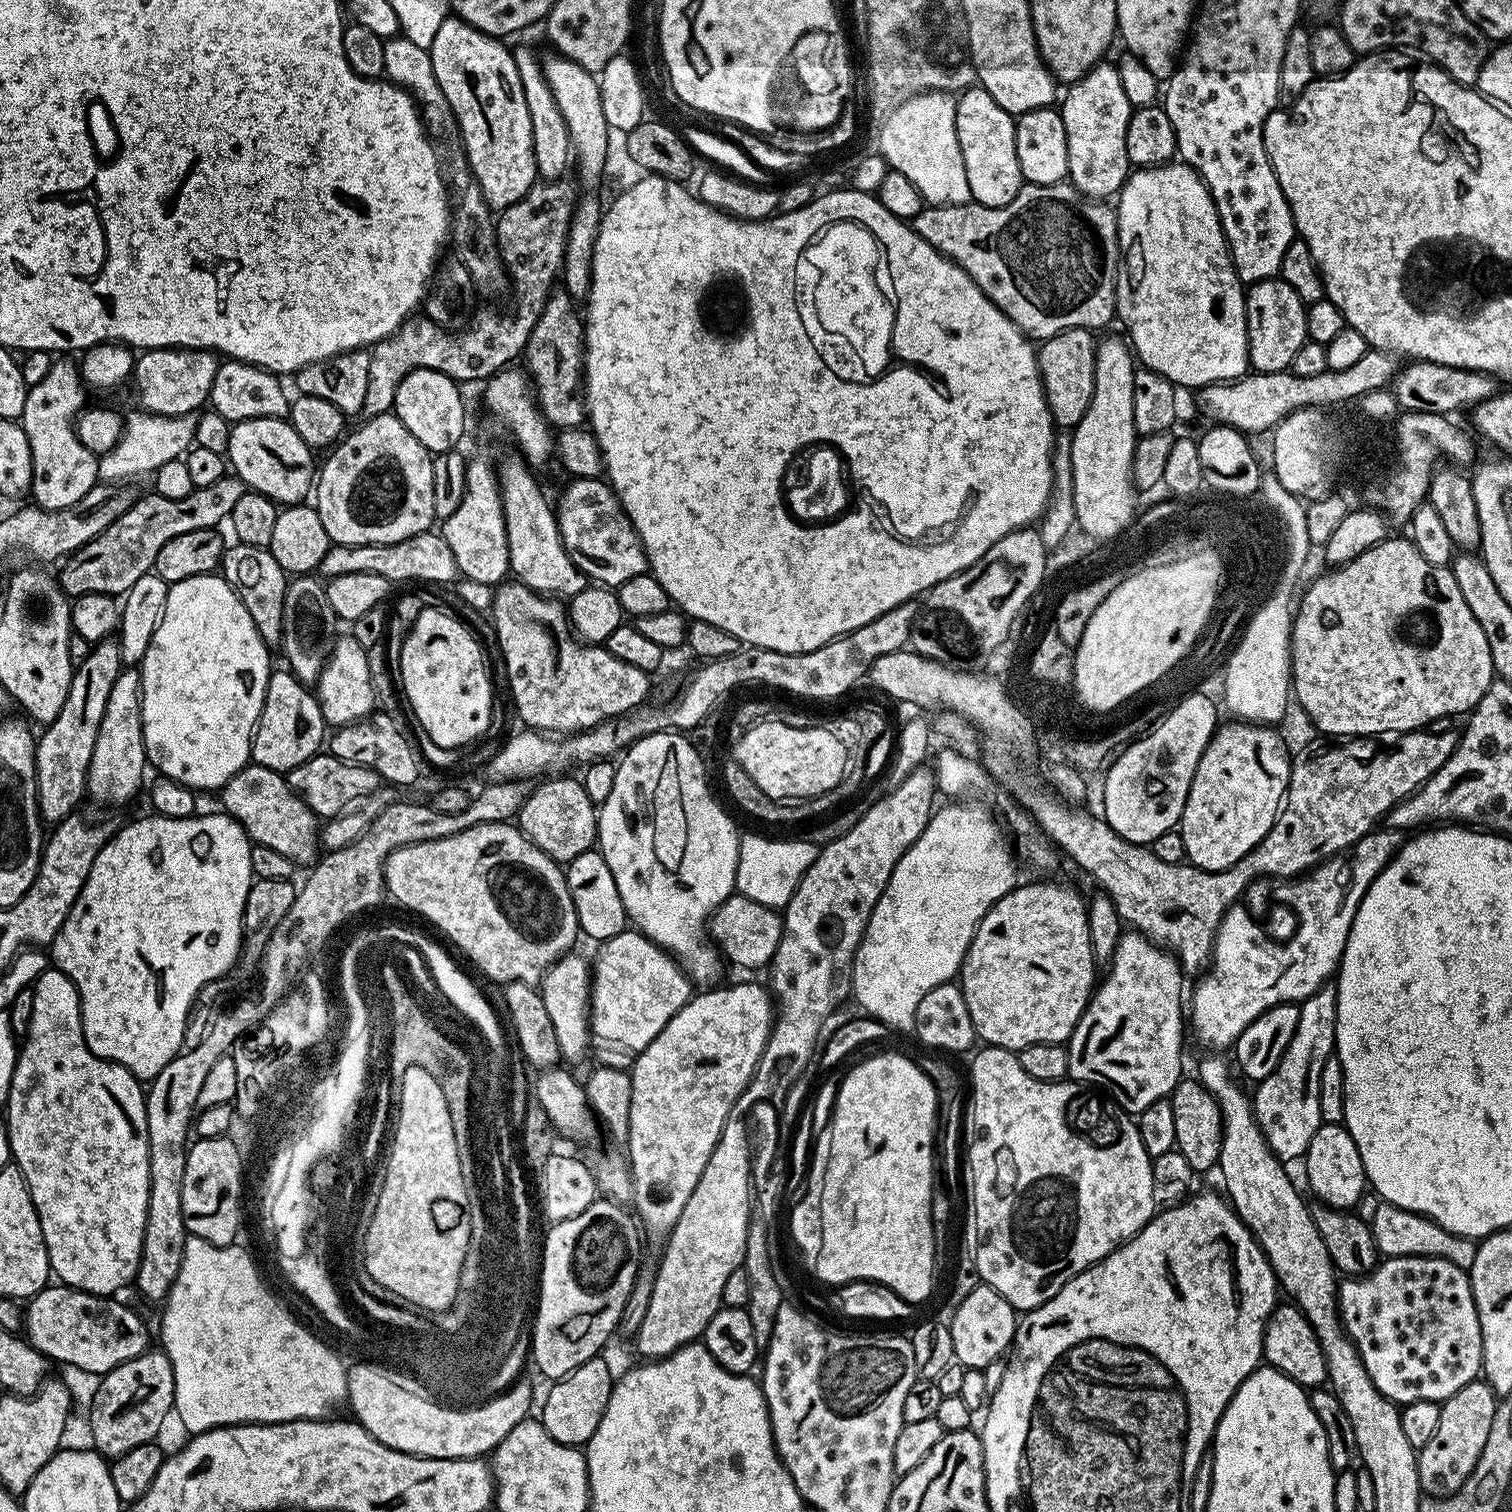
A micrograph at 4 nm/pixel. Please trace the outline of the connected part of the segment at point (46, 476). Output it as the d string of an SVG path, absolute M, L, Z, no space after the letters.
M53 359L52 365L50 366L50 371L46 374L46 378L44 378L42 382L33 384L28 388L28 397L26 398L26 402L22 406L22 414L20 415L18 421L20 427L23 428L24 433L26 434L26 438L30 442L30 458L32 459L32 486L30 489L30 496L33 496L33 498L36 499L33 500L35 507L45 508L46 510L50 510L51 512L57 512L58 510L62 510L63 508L74 507L74 505L77 504L83 498L83 496L85 496L85 494L87 494L87 492L97 484L98 477L100 476L100 461L98 457L96 457L90 450L86 450L86 446L82 446L82 442L80 441L78 434L76 433L76 417L79 416L86 407L86 401L84 401L84 392L86 393L86 388L81 381L79 367L77 367L75 363L71 364L71 362L68 360L71 359Z

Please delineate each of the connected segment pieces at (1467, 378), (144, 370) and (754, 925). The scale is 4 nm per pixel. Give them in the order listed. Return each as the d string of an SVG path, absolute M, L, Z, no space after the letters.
M1418 360L1401 367L1391 382L1390 391L1397 405L1405 412L1429 412L1442 416L1453 414L1459 408L1471 409L1483 400L1489 400L1498 391L1498 381L1495 376L1487 376L1485 372Z
M149 348L135 357L134 381L139 407L159 416L190 416L209 403L221 357L202 348Z
M739 894L728 896L724 904L718 905L707 925L712 943L720 949L723 959L740 968L771 965L772 955L778 950L778 942L784 933L784 922L777 909Z

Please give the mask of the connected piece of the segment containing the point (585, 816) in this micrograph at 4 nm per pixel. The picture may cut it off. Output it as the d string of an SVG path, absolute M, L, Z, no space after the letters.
M579 779L548 780L529 791L526 802L520 808L518 827L530 842L534 842L534 846L538 846L538 850L545 852L557 864L567 866L574 858L578 858L578 854L593 851L598 840L598 808Z

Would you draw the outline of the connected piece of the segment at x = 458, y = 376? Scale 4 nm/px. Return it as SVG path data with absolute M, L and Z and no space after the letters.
M568 178L540 180L521 200L514 202L514 206L503 209L495 217L498 250L510 281L510 291L516 295L512 316L484 308L461 332L447 332L450 330L445 325L436 324L424 314L416 314L405 320L394 335L371 345L365 417L389 415L396 407L398 386L402 386L402 380L414 370L438 370L457 382L487 382L525 355L540 311L564 270L568 227L578 199L577 185L573 181L572 184Z

